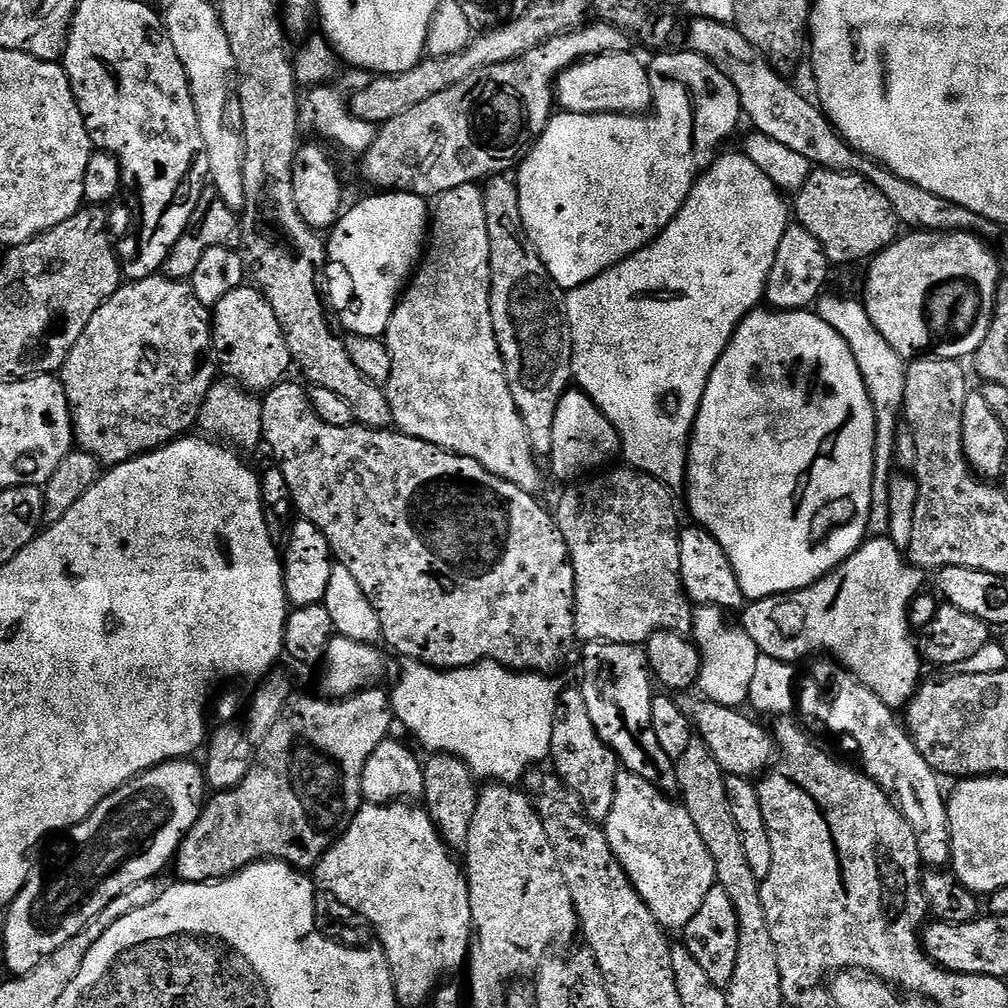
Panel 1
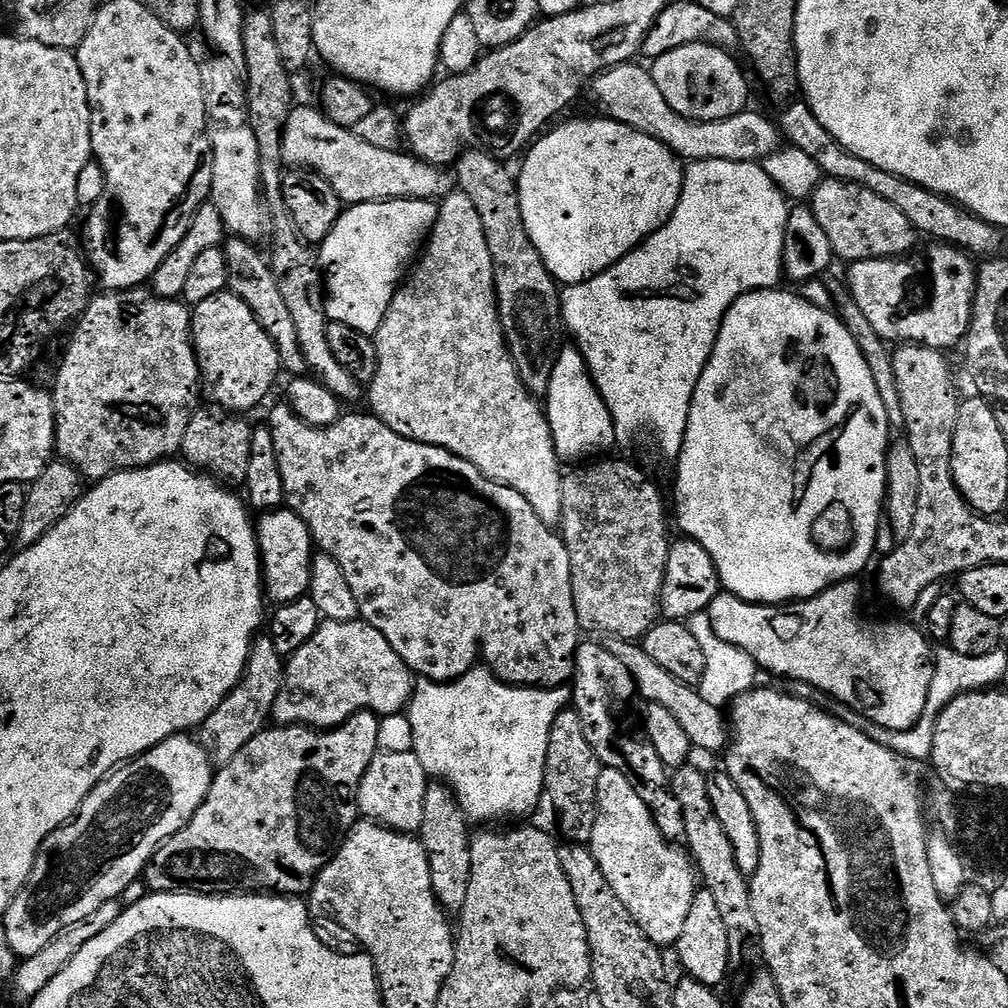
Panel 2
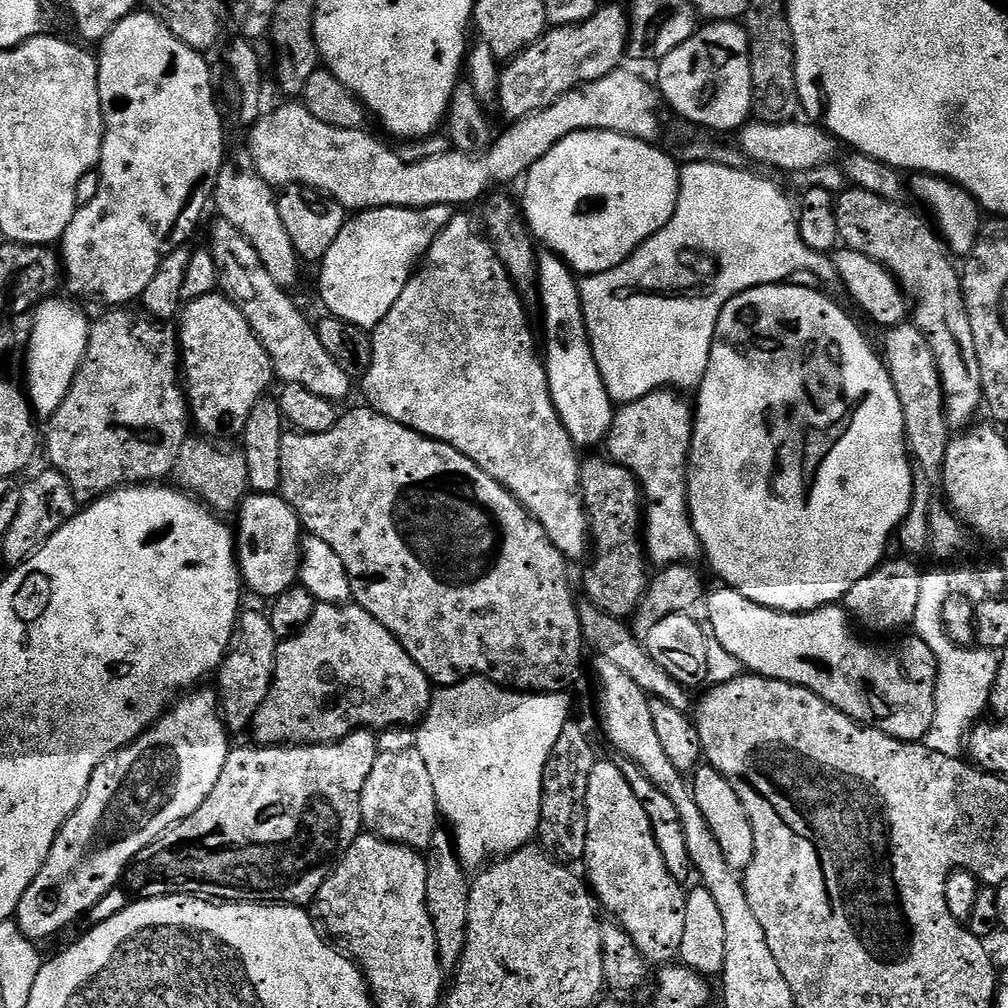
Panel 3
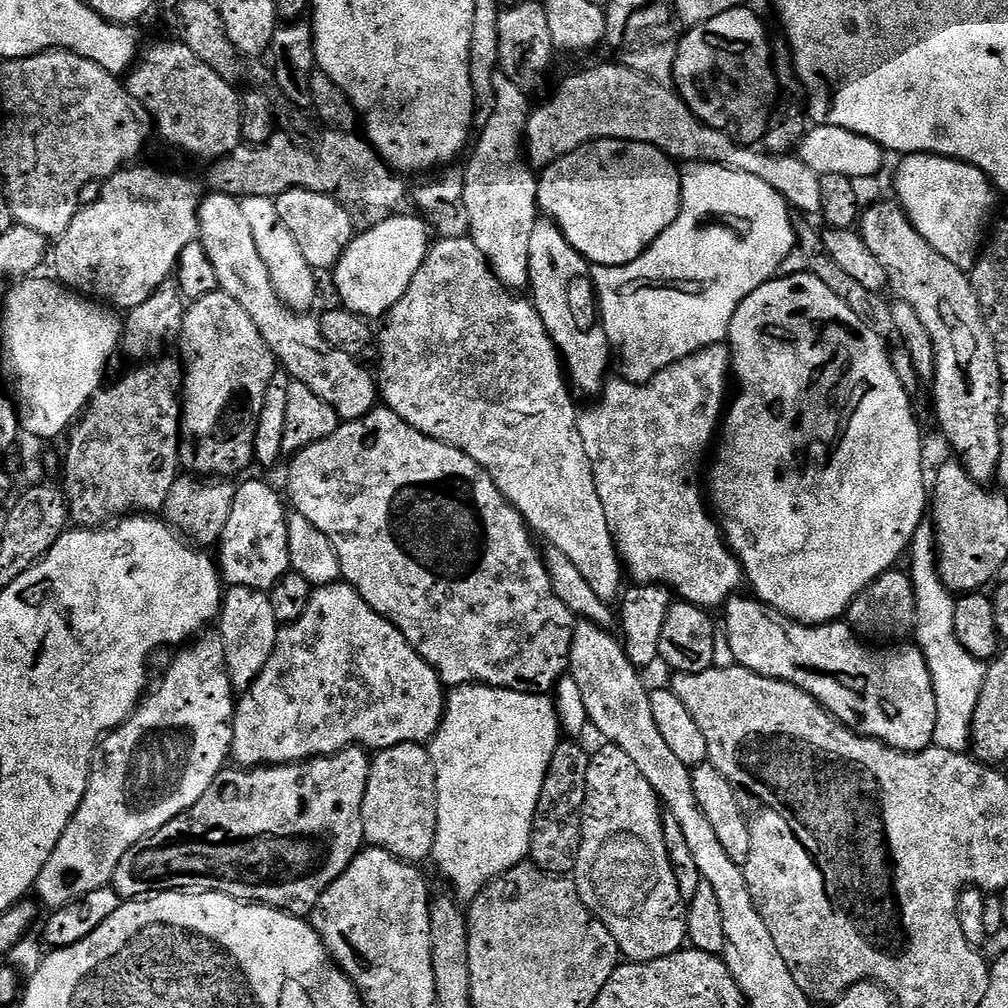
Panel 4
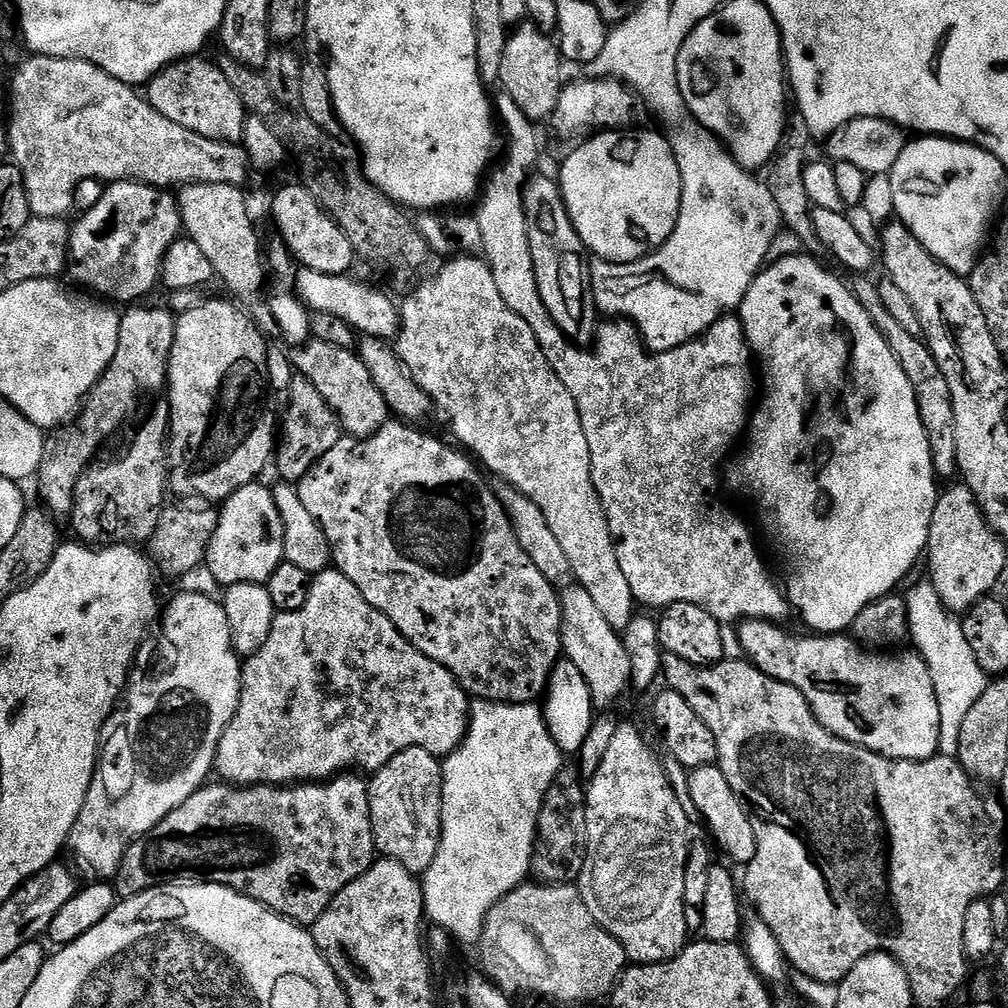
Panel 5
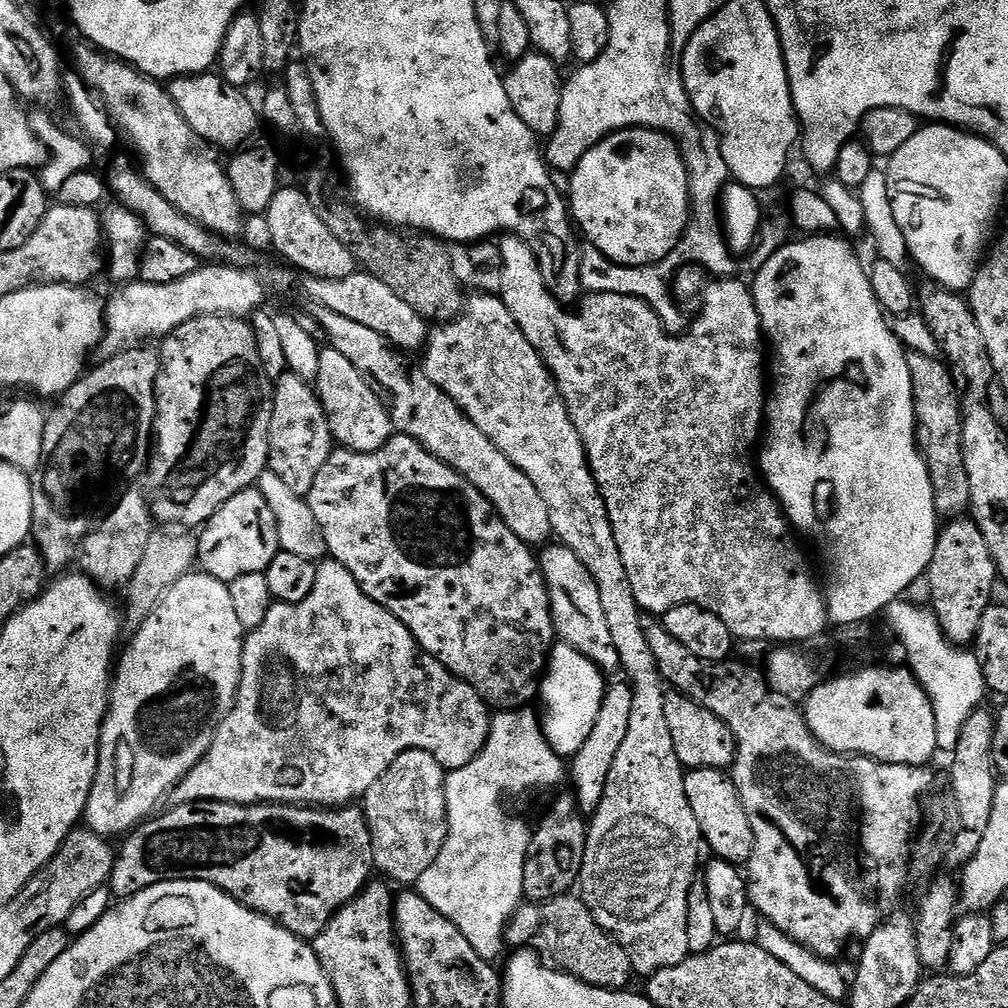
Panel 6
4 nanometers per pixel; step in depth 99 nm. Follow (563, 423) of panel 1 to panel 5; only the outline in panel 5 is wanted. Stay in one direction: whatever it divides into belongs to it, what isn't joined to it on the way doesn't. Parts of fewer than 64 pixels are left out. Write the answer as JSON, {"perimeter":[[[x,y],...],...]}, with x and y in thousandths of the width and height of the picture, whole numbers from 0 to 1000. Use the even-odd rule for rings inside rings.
{"perimeter":[[[529,174],[518,187],[518,201],[534,288],[546,315],[559,327],[560,332],[572,343],[583,343],[591,336],[593,307],[585,293],[581,258],[579,262],[581,247],[565,220],[553,180],[544,176],[547,174],[536,174],[540,175]]]}

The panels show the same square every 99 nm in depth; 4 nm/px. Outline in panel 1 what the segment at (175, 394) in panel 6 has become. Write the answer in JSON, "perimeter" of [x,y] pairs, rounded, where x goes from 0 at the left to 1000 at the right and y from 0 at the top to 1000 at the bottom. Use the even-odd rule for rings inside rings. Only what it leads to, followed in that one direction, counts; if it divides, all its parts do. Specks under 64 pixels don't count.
{"perimeter":[[[243,284],[236,288],[228,288],[220,300],[209,307],[210,315],[210,348],[212,360],[219,374],[225,375],[229,380],[236,381],[251,391],[261,391],[273,381],[279,380],[291,364],[290,352],[284,343],[284,335],[280,331],[280,323],[276,323],[276,315],[272,315],[272,308],[268,300],[253,284]]]}

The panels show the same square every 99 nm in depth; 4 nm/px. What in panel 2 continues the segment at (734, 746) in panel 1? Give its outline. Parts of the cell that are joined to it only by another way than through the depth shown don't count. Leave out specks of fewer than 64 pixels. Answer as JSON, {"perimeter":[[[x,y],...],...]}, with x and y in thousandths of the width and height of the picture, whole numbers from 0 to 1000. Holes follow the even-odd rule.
{"perimeter":[[[608,634],[605,642],[610,652],[617,657],[617,661],[621,661],[621,665],[625,665],[631,678],[634,693],[637,692],[643,698],[652,698],[665,704],[665,708],[669,708],[669,712],[673,712],[674,718],[685,731],[688,743],[694,745],[695,742],[698,746],[711,746],[711,748],[717,747],[721,743],[724,733],[723,715],[715,703],[709,702],[696,692],[693,682],[681,677],[673,677],[673,673],[669,673],[669,669],[657,665],[657,661],[653,661],[653,657],[649,657],[649,653],[645,653],[645,649],[641,649],[641,645],[634,638]]]}

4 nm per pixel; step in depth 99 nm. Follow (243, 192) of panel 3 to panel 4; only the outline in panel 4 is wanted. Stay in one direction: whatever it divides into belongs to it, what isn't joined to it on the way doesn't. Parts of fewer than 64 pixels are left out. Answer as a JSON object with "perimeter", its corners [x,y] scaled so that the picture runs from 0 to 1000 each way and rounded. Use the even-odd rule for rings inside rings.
{"perimeter":[[[243,194],[238,198],[238,207],[248,224],[248,232],[252,236],[252,244],[256,244],[256,253],[264,263],[268,272],[268,280],[278,299],[290,310],[305,311],[313,302],[313,277],[315,271],[304,260],[296,240],[284,228],[280,216],[276,216],[274,199],[268,194]]]}

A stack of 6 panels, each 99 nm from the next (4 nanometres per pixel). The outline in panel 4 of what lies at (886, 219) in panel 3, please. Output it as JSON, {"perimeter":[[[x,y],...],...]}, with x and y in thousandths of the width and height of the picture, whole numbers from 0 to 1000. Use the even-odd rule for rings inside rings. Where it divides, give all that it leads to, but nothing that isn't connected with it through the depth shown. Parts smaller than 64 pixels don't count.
{"perimeter":[[[882,198],[862,206],[860,203],[854,209],[853,235],[863,252],[871,256],[881,277],[880,285],[886,286],[892,297],[907,304],[907,312],[911,312],[915,323],[919,323],[919,331],[923,331],[929,352],[929,417],[948,447],[947,455],[968,476],[984,478],[980,476],[987,474],[992,451],[996,448],[996,437],[992,434],[992,360],[984,332],[976,322],[963,273],[946,264],[942,256],[935,256],[935,252],[907,228],[892,201]]]}

